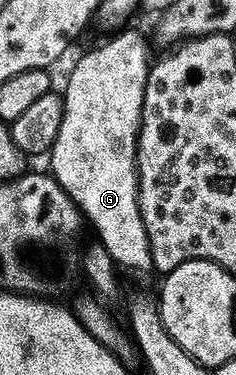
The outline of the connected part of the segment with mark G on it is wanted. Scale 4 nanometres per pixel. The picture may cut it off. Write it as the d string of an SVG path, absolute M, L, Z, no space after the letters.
M119 46L105 52L103 56L83 61L84 65L77 70L76 77L72 80L72 88L70 87L70 114L66 118L66 126L56 147L51 149L50 157L52 156L52 164L60 175L59 183L67 189L69 198L85 216L87 223L92 224L97 232L97 239L103 244L115 265L147 273L151 271L152 266L138 206L140 190L134 179L132 156L133 133L138 128L140 99L144 93L146 76L142 71L141 53L135 47L130 47Z

